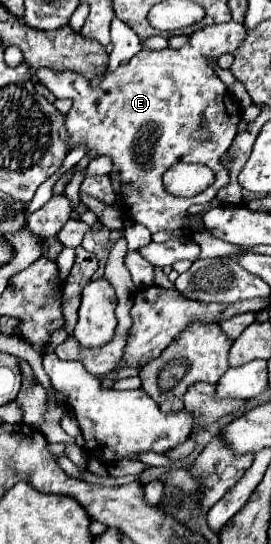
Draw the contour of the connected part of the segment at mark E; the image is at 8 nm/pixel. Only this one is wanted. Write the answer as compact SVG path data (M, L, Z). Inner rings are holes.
M225 22L213 24L199 32L191 34L191 42L183 48L165 48L165 50L151 50L143 48L137 56L133 56L127 64L119 66L115 72L107 74L101 84L91 86L83 76L75 72L53 72L48 68L40 68L36 75L42 83L55 96L71 98L73 110L65 116L65 128L69 134L69 150L79 144L85 144L85 156L99 158L109 156L113 162L113 172L119 172L121 182L121 202L125 214L149 228L153 234L163 230L179 230L179 228L201 228L203 220L199 216L187 214L189 206L199 202L211 202L215 192L229 184L229 172L219 164L219 156L231 146L237 126L241 122L237 102L233 100L227 86L219 80L219 76L209 68L207 56L219 58L221 54L235 52L235 48L243 42L247 30L239 22ZM177 162L191 162L191 164L205 164L215 172L215 182L203 193L191 198L175 198L163 190L163 174Z

